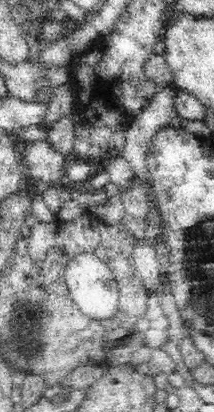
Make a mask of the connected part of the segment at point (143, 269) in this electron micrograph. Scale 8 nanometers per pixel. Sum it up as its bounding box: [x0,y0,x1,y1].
[132,239,159,294]

